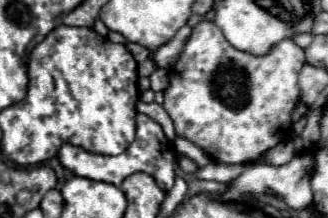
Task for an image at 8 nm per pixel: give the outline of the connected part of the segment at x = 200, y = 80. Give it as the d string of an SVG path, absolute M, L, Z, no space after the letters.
M199 21L179 55L179 61L171 69L171 83L165 91L163 107L175 123L175 133L199 145L213 161L235 165L261 159L267 149L275 147L291 133L291 113L299 101L297 77L303 65L305 53L293 39L279 41L271 53L255 57L231 47L215 23Z

